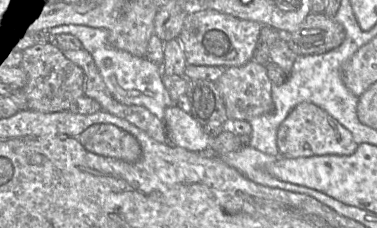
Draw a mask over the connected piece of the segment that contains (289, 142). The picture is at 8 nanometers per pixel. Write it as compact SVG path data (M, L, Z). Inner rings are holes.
M299 103L280 124L277 131L279 156L287 158L321 155L352 155L358 144L349 130L320 107L309 103Z

